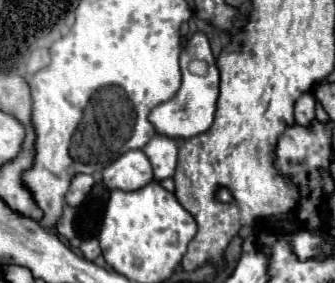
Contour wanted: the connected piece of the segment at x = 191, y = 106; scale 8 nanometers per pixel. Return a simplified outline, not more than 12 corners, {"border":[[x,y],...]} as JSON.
{"border":[[203,32],[181,52],[181,88],[149,114],[157,134],[211,128],[219,70]]}

